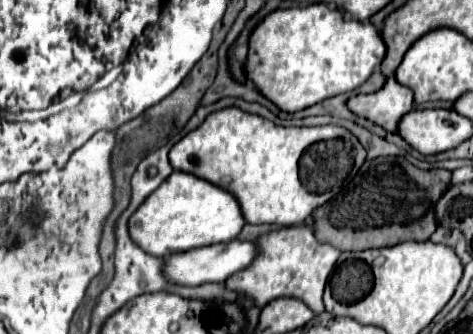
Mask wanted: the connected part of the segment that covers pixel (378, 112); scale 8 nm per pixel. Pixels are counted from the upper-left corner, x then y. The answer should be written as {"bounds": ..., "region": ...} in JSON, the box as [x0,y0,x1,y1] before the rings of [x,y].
{"bounds":[349,76,415,132],"region":[[[391,76],[379,92],[349,98],[349,108],[389,132],[399,132],[401,118],[415,108],[415,96],[411,88],[399,84]]]}

